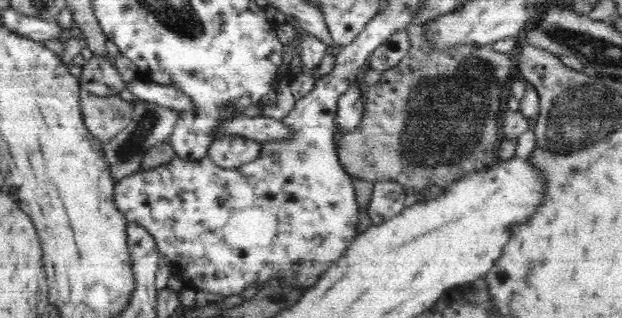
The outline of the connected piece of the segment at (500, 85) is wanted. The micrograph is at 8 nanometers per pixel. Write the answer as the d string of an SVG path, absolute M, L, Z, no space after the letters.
M423 22L423 24L415 23L407 26L405 30L409 33L409 42L411 43L407 56L403 58L398 66L381 74L380 80L376 84L371 86L363 84L365 112L363 112L363 118L361 118L361 124L359 124L359 128L342 135L341 139L337 140L336 143L336 156L339 157L340 166L351 177L369 180L369 182L396 182L396 184L401 184L405 187L409 186L420 191L425 191L427 186L433 184L441 187L444 191L453 181L465 175L489 168L499 160L497 156L497 142L499 142L499 140L497 141L497 130L499 130L499 124L497 122L499 122L501 104L505 99L502 93L508 89L510 82L515 77L515 71L513 71L513 65L511 65L513 60L511 60L510 53L501 54L493 50L492 45L464 45L450 50L435 49L435 46L432 46L426 40L426 37L423 37L423 30L426 24L427 22Z

